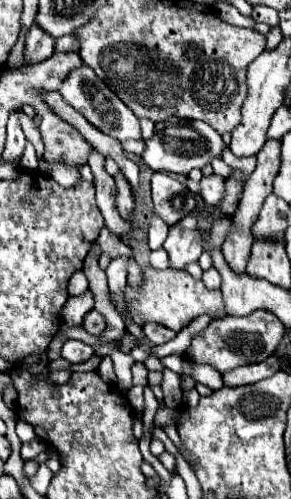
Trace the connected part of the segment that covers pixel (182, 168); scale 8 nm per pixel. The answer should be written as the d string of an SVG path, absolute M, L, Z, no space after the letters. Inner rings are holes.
M168 120L168 122L156 124L154 136L146 142L146 150L144 150L142 158L154 172L174 172L174 174L186 176L192 168L202 170L214 158L222 158L224 150L226 150L226 144L224 144L222 136L206 122L198 122L198 120L172 122L172 120ZM186 142L190 142L190 146L184 146Z

